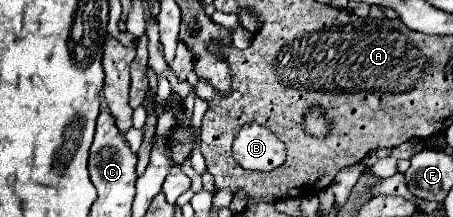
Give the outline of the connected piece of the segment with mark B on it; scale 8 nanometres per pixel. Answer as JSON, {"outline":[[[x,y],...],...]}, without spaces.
{"outline":[[[251,121],[237,131],[233,141],[233,157],[245,169],[271,171],[285,161],[287,151],[275,133]]]}

